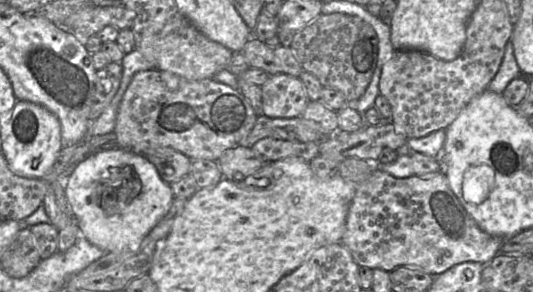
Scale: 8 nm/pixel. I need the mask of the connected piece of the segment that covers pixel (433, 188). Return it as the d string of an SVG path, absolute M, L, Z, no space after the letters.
M375 168L368 179L357 183L341 244L349 250L358 266L389 273L397 267L406 266L437 276L462 262L474 261L486 265L500 253L504 240L486 233L478 226L451 190L442 170L425 176L396 178Z

